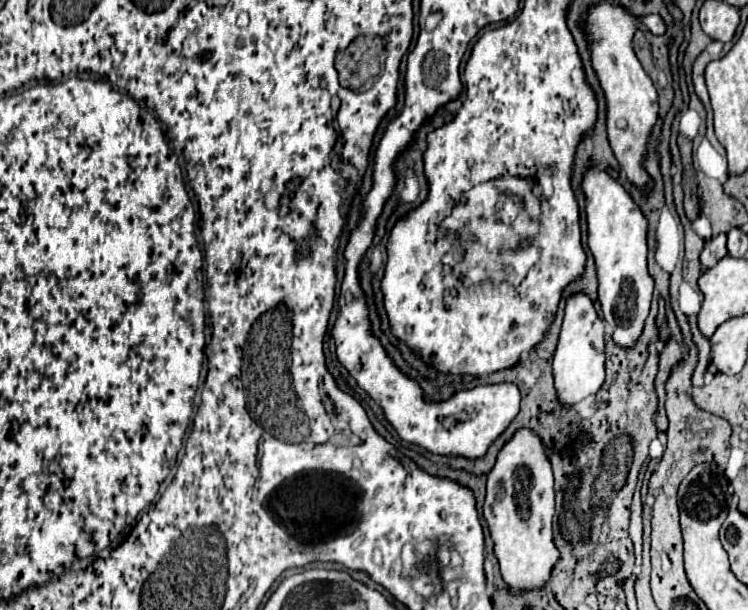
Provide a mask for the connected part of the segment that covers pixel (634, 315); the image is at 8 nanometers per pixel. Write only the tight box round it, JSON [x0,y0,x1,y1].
[583,169,655,349]

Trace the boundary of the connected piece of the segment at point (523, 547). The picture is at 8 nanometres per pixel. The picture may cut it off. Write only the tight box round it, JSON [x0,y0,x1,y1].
[483,429,559,591]

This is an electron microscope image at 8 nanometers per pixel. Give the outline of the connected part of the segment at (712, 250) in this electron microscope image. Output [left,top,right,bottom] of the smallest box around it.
[701,233,729,269]

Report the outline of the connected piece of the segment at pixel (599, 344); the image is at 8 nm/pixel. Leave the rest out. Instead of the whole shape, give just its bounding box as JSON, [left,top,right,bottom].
[553,293,605,407]

